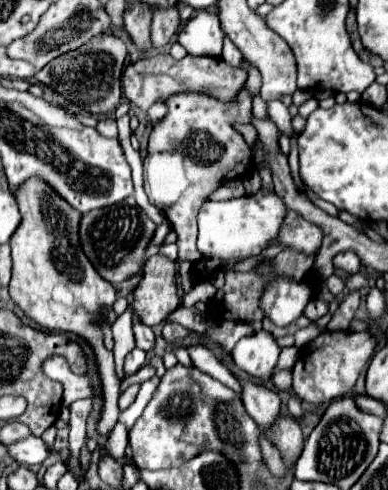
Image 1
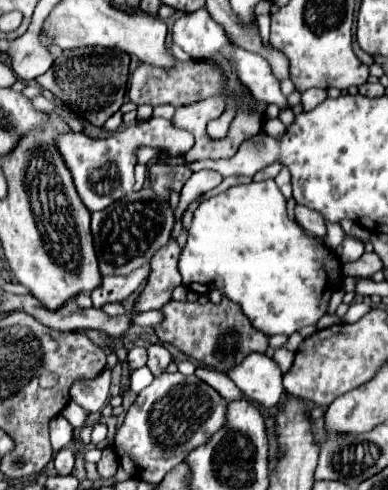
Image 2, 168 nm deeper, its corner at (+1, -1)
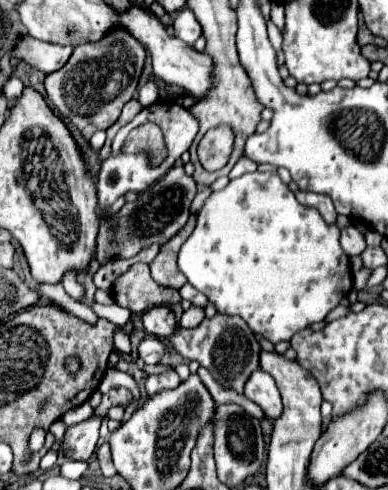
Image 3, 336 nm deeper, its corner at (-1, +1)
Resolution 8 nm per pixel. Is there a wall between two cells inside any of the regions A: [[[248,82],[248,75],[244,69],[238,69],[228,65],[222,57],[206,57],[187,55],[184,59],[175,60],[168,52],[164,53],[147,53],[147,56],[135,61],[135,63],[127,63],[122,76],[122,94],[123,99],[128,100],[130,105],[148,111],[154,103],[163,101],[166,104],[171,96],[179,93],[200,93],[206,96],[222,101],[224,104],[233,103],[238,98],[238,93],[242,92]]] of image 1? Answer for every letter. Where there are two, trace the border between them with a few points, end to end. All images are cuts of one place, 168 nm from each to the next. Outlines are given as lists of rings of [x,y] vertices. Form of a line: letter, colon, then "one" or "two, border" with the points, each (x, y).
A: one

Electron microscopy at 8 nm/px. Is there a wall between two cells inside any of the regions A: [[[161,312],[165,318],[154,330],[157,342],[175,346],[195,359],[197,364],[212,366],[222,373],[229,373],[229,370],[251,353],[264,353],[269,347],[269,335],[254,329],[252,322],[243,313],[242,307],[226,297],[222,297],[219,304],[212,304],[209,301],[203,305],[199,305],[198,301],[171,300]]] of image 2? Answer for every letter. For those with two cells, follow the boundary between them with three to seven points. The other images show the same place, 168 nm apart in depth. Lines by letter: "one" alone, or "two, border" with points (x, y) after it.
A: one

